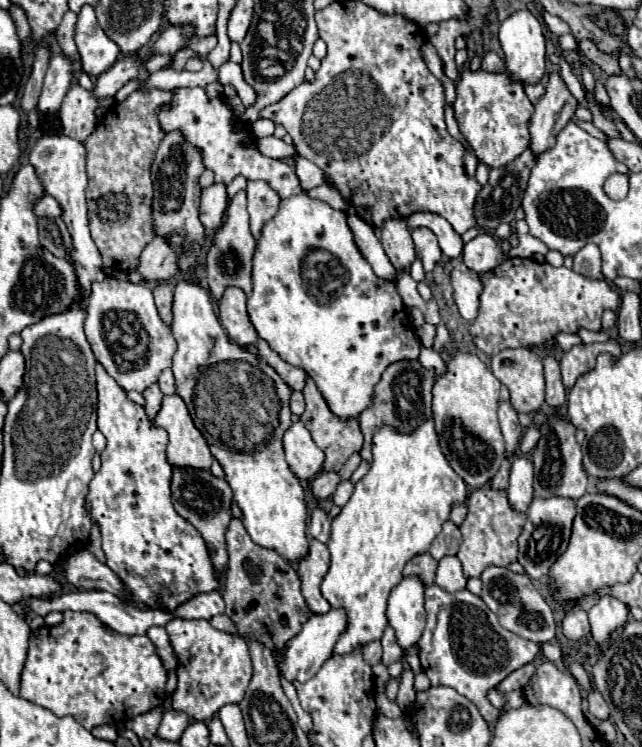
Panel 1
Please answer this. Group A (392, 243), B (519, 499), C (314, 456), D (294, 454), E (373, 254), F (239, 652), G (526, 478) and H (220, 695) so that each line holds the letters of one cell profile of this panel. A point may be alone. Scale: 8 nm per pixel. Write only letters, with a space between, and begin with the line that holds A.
A
B G
C D
E
F H

